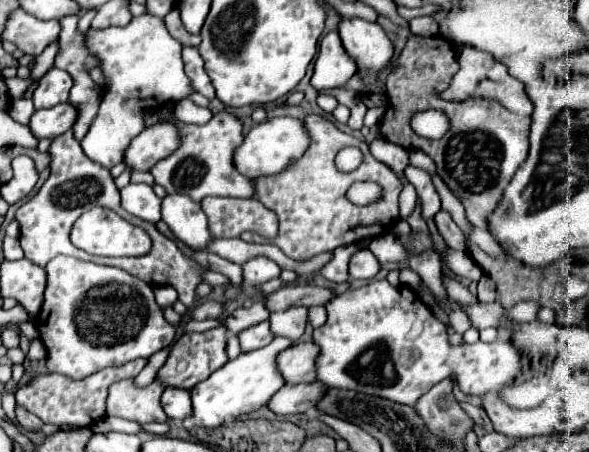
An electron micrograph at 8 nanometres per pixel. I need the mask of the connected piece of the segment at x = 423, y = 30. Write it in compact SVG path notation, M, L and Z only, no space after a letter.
M417 16L417 18L411 18L409 20L409 26L411 26L411 32L417 34L417 36L433 36L439 32L439 24L435 18L431 16Z

